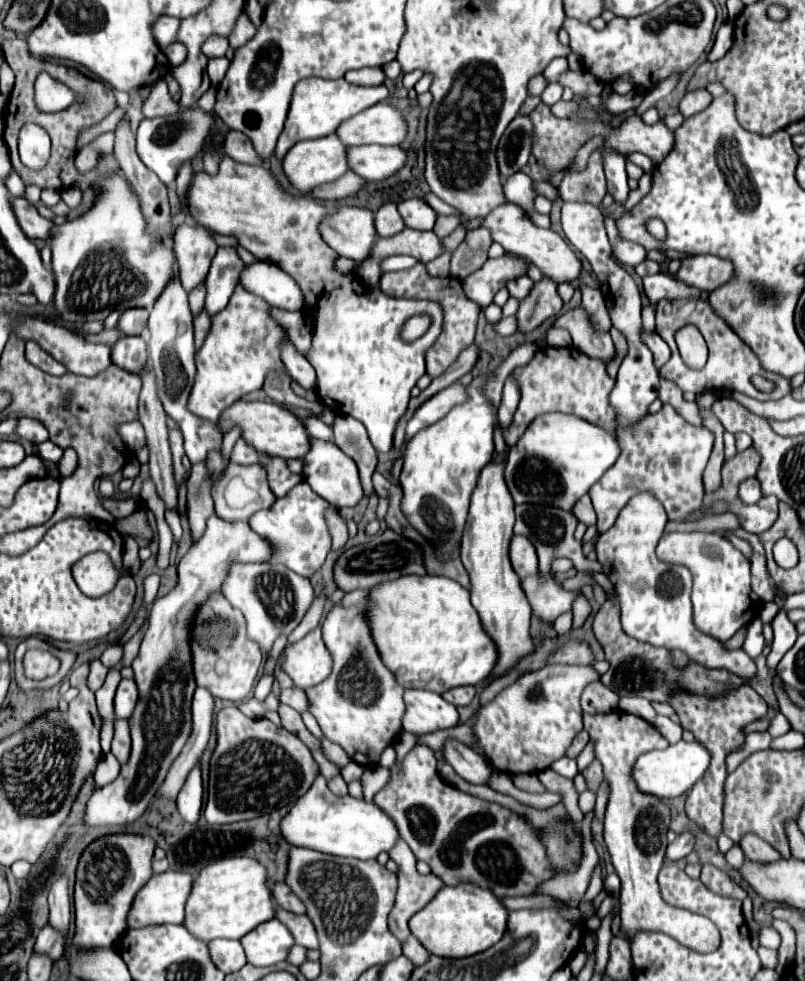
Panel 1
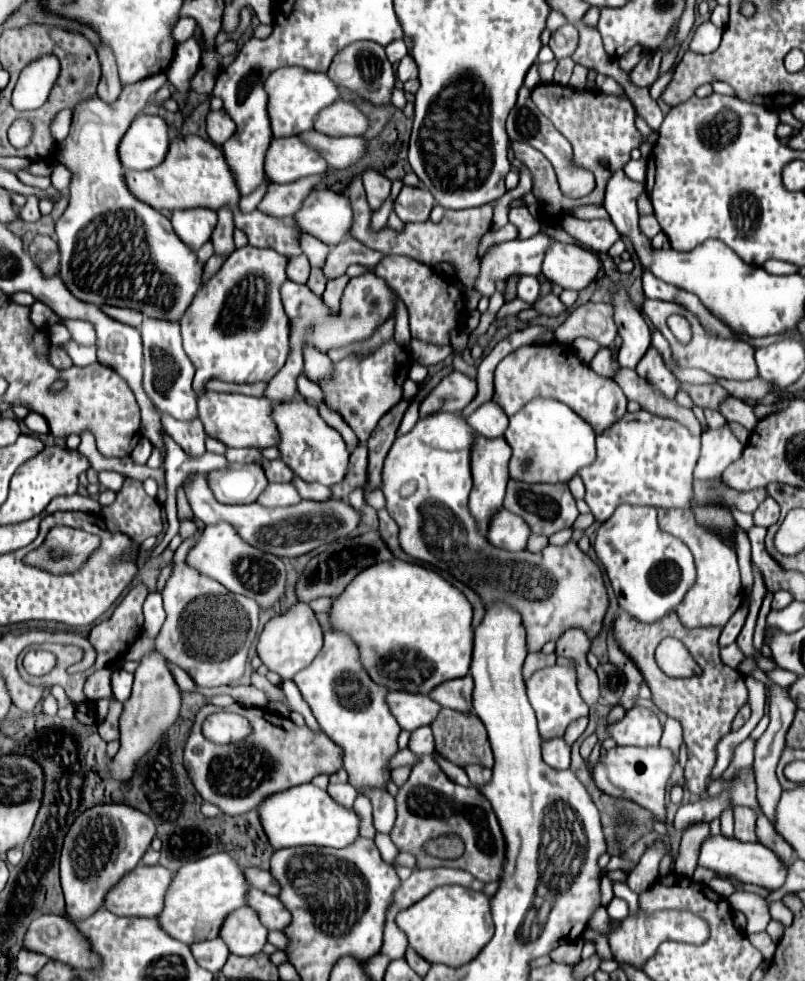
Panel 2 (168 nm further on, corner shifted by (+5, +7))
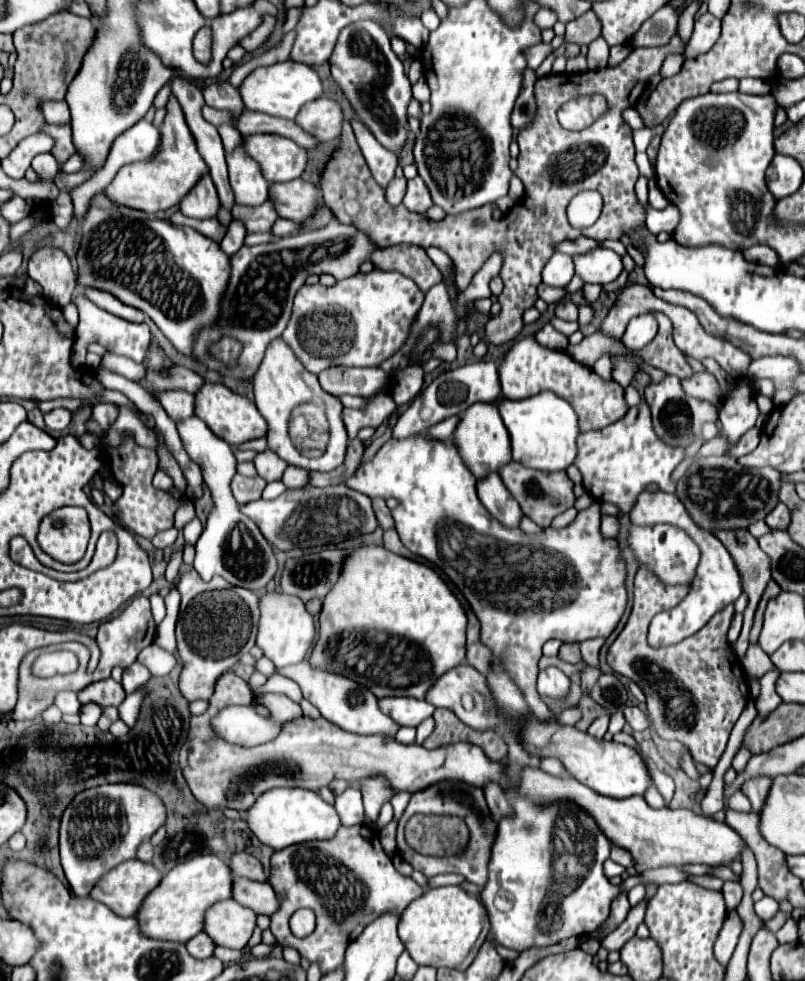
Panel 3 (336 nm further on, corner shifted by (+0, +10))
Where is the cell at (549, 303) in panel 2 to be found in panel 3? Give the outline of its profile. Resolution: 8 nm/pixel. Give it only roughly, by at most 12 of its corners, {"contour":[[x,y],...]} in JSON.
{"contour":[[573,300],[557,304],[555,314],[563,320],[577,320],[577,304]]}

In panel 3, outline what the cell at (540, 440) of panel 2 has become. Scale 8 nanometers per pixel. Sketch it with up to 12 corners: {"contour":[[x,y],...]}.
{"contour":[[553,392],[499,402],[511,456],[565,470],[577,414]]}

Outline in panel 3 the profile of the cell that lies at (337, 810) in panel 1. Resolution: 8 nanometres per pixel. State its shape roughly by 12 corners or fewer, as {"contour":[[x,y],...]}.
{"contour":[[273,788],[247,826],[281,850],[329,840],[341,824],[317,792]]}

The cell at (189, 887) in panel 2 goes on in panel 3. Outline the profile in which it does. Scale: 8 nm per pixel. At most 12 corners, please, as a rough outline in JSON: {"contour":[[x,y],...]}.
{"contour":[[213,854],[169,870],[141,904],[141,934],[187,942],[231,898]]}

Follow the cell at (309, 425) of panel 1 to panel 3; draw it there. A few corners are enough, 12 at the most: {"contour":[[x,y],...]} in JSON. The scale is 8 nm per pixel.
{"contour":[[377,268],[305,284],[283,332],[303,366],[379,366],[425,294]]}

